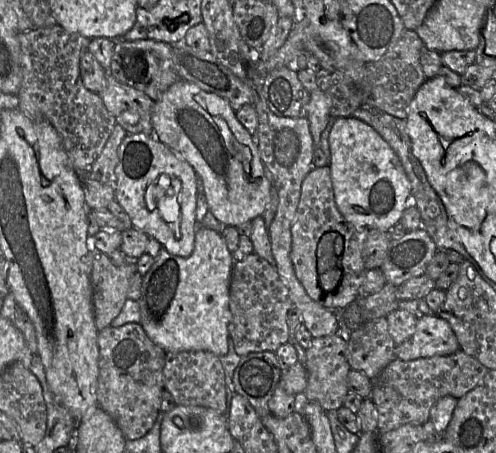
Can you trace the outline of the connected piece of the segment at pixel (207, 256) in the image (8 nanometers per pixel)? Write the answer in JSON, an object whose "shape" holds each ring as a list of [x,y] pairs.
{"shape":[[[197,226],[194,249],[190,256],[181,257],[161,247],[149,271],[143,276],[141,296],[138,300],[140,324],[148,337],[165,351],[208,351],[218,357],[228,352],[228,325],[231,321],[229,307],[230,281],[234,265],[220,232]]]}

